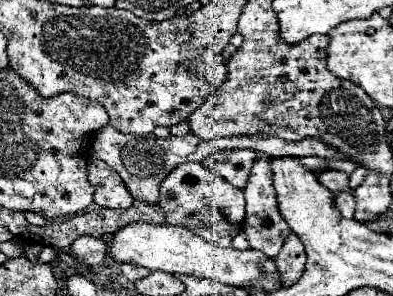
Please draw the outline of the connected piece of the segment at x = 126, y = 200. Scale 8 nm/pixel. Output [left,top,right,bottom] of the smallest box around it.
[88,160,132,210]

